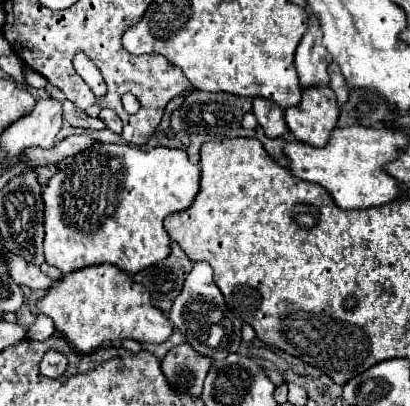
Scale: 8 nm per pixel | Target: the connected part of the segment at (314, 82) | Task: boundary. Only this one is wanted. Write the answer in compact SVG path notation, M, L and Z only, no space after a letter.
M310 16L310 28L304 34L298 50L296 50L296 72L300 76L302 88L312 88L312 86L322 86L328 84L328 66L330 66L332 56L322 48L322 30L316 18Z

